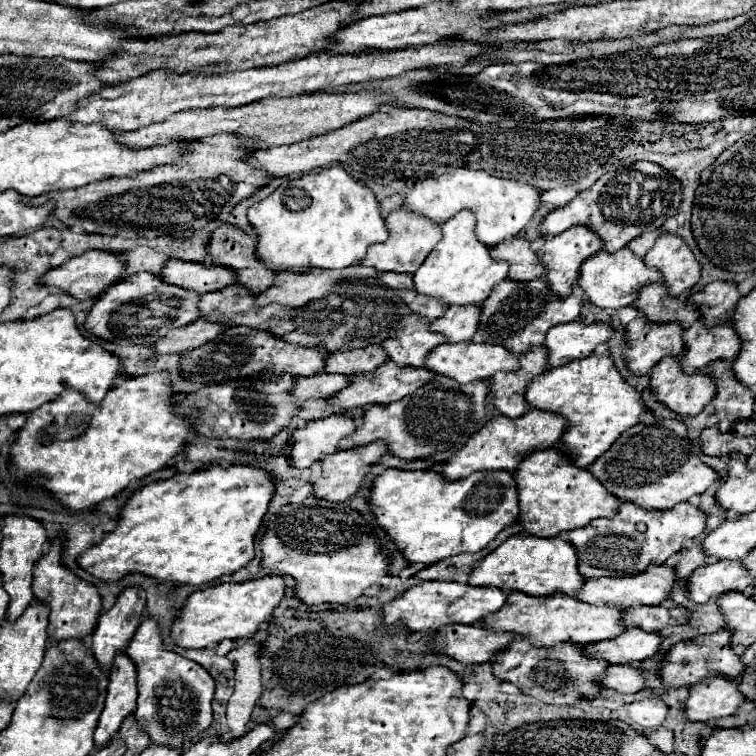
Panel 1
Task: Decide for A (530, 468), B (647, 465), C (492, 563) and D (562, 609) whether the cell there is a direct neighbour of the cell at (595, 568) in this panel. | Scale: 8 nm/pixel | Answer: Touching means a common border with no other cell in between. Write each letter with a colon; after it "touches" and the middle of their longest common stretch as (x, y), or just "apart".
A: touches (599, 517)
B: touches (651, 508)
C: touches (576, 560)
D: apart

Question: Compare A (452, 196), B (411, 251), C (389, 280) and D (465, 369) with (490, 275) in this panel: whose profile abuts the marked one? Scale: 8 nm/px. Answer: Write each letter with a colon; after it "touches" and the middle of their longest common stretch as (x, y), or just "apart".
A: touches (473, 228)
B: touches (430, 251)
C: touches (413, 280)
D: apart

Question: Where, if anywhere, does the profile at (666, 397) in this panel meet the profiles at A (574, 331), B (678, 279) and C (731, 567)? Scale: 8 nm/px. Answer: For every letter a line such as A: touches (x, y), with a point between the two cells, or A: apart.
A: apart
B: apart
C: apart

